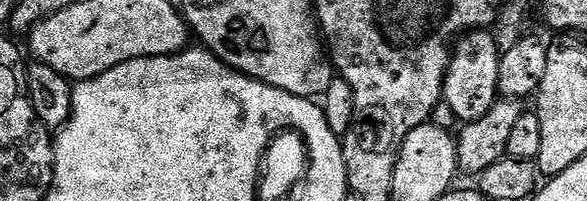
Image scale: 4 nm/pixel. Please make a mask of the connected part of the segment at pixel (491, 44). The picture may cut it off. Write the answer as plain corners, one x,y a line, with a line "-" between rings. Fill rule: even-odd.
489,29
466,31
454,43
449,56
449,67
445,71
441,94
462,124
479,121
479,117
488,113
491,105
495,105
499,98
499,61
502,48
497,47
497,39
493,33

